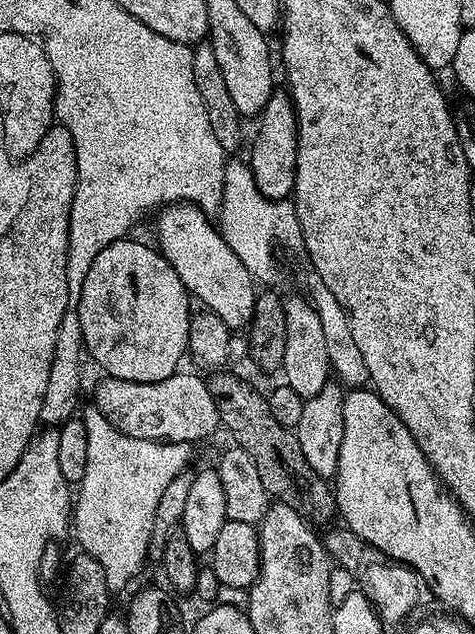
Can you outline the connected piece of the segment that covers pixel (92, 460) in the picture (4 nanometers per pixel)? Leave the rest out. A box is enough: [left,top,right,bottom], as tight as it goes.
[71,404,189,591]

